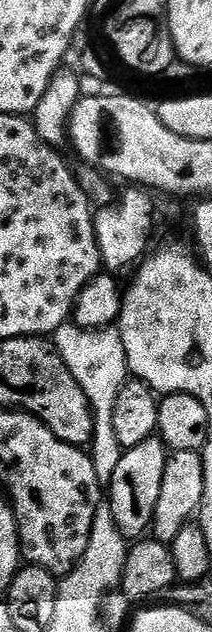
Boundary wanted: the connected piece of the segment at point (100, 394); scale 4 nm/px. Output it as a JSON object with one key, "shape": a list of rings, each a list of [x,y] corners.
{"shape":[[[73,322],[61,324],[52,336],[58,348],[60,358],[64,358],[64,366],[72,370],[72,378],[80,382],[80,390],[84,390],[84,398],[92,406],[94,415],[94,438],[88,445],[91,462],[96,466],[98,481],[103,486],[109,485],[112,474],[116,474],[116,466],[120,466],[120,458],[124,449],[116,438],[116,429],[112,426],[112,414],[116,411],[116,394],[124,387],[130,376],[128,358],[124,354],[124,342],[120,338],[117,327],[99,328],[98,331],[78,327]]]}

